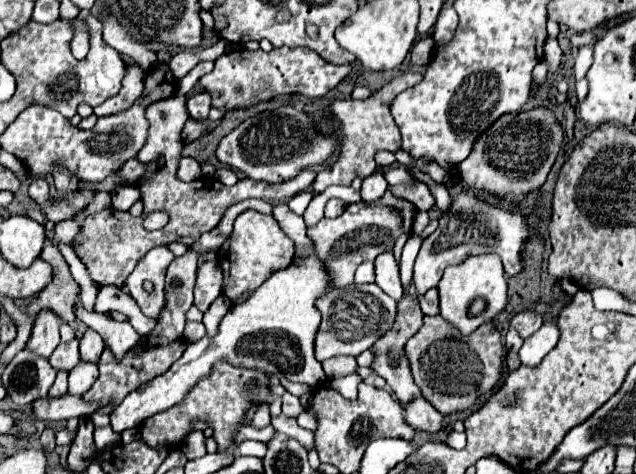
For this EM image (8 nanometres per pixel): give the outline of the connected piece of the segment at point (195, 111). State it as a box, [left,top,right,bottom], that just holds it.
[187,92,211,120]

